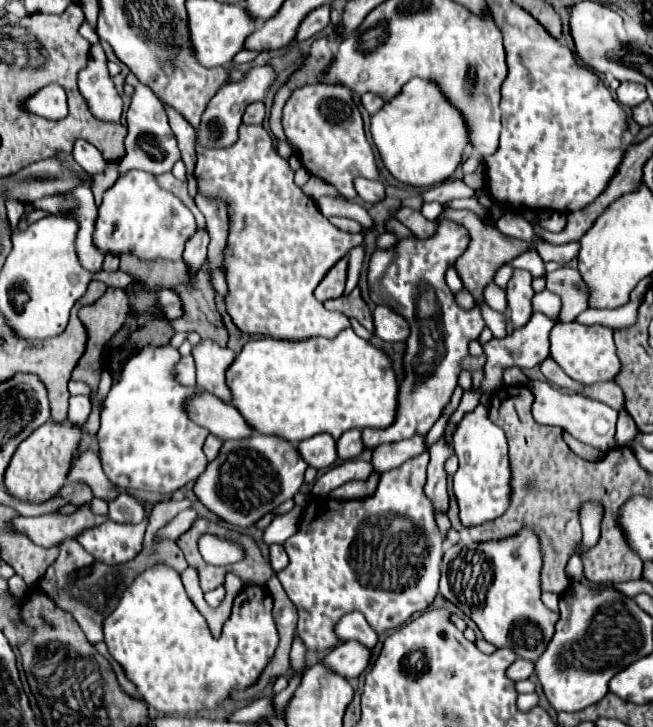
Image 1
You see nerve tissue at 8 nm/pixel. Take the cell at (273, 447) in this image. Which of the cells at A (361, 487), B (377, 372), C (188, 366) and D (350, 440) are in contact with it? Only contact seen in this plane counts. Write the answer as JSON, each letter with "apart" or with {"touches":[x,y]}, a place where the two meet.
{"A":"apart","B":{"touches":[275,436]},"C":"apart","D":"apart"}

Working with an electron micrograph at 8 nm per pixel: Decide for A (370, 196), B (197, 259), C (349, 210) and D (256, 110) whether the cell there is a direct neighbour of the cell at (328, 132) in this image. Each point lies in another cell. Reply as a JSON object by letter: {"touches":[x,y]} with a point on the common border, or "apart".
{"A":{"touches":[363,177]},"B":"apart","C":{"touches":[347,198]},"D":"apart"}

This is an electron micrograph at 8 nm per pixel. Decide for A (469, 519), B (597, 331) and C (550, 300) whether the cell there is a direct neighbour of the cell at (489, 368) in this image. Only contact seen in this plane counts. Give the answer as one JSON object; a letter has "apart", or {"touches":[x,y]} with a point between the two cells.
{"A":{"touches":[460,420]},"B":{"touches":[549,340]},"C":{"touches":[545,315]}}

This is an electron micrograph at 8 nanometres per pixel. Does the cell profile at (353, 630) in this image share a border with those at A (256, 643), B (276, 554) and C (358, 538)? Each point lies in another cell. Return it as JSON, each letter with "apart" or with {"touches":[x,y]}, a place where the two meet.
{"A":"apart","B":"apart","C":{"touches":[351,612]}}

